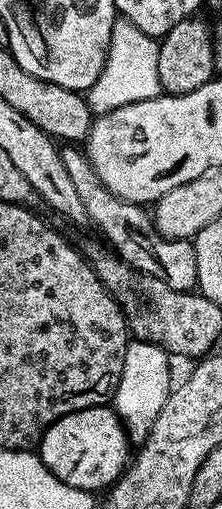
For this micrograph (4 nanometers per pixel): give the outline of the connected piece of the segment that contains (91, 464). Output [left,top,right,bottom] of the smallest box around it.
[41,405,120,493]

